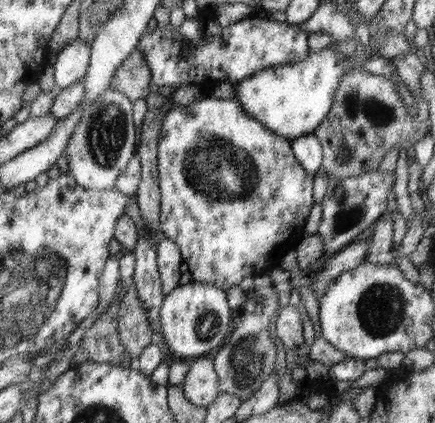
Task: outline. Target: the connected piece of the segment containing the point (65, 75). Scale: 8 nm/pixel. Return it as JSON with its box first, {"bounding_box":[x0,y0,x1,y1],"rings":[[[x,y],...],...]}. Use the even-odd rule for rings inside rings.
{"bounding_box":[53,37,91,89],"rings":[[[79,37],[65,45],[55,57],[53,77],[59,89],[65,89],[86,75],[90,62],[91,44]]]}

